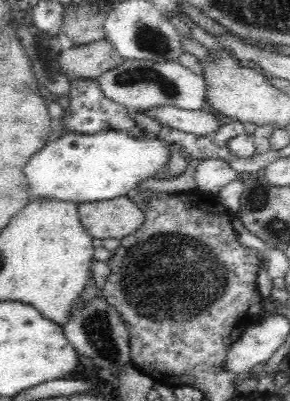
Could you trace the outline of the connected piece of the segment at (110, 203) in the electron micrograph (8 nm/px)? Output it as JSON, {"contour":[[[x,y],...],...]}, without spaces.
{"contour":[[[126,195],[106,201],[80,203],[77,205],[77,214],[84,231],[87,231],[88,235],[94,239],[123,238],[136,231],[144,219],[143,211],[140,211],[139,207],[132,203],[132,199]]]}

